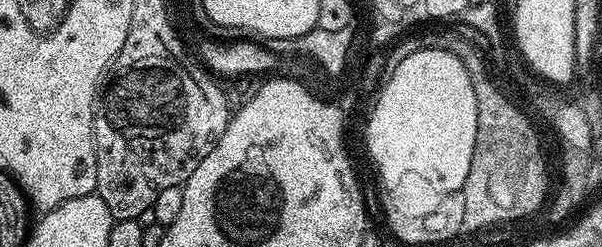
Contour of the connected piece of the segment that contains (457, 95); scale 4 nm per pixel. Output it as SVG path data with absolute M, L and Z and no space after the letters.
M445 50L416 51L402 60L391 78L384 80L383 90L366 118L367 149L383 169L396 169L399 173L412 173L420 177L431 189L439 193L458 194L469 175L473 160L474 141L477 139L477 96L469 71L457 55Z

